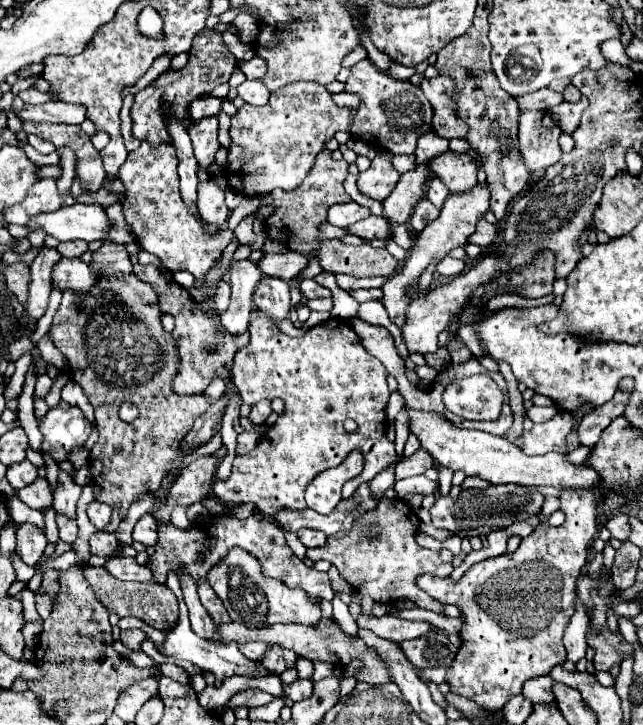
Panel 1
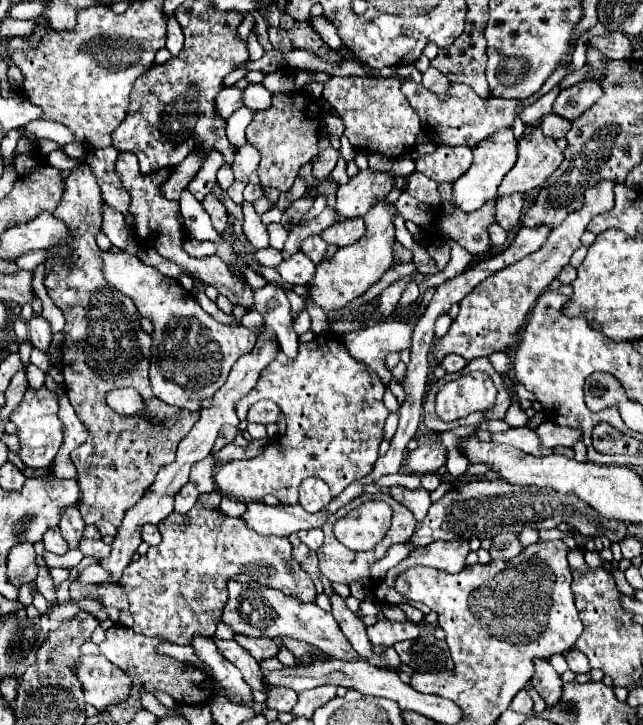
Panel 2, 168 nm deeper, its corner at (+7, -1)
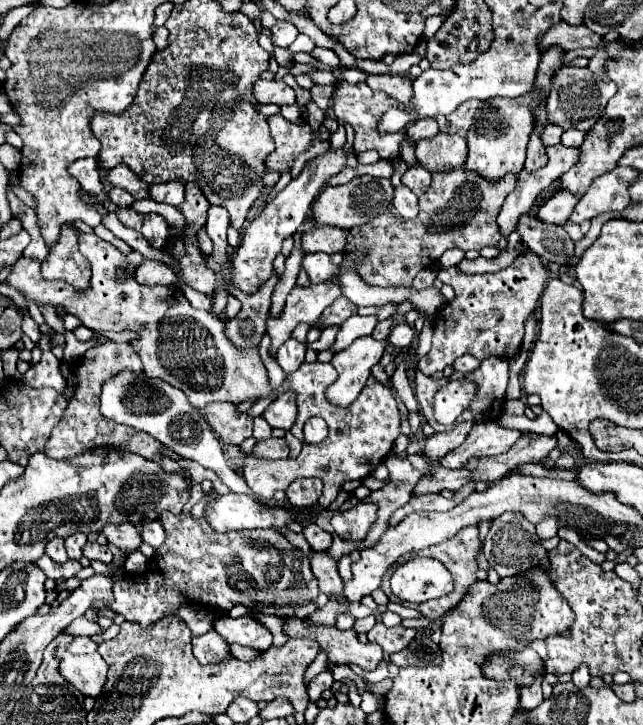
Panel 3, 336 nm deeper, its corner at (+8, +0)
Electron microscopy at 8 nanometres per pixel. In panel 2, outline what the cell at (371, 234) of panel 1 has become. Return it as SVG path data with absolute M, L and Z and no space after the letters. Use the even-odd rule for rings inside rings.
M343 219L343 221L333 223L331 227L327 227L321 233L321 237L327 243L335 243L339 247L355 243L357 239L361 239L361 235L365 235L365 223L363 223L363 219Z

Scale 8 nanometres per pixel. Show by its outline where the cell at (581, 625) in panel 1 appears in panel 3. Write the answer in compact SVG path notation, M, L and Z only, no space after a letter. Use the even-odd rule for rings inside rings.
M578 666L574 672L572 672L572 682L578 686L578 688L584 688L590 684L590 672L588 672L588 666Z

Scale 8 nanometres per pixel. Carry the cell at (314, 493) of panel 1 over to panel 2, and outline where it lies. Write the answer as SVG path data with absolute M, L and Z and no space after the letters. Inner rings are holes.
M309 477L299 487L299 503L309 513L317 513L317 511L325 509L331 499L333 499L331 491L329 491L329 487L327 487L327 483L323 479Z

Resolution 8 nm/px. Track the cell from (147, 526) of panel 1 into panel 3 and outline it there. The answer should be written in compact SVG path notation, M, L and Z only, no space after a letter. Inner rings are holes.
M146 522L142 526L142 538L146 544L150 544L152 548L158 548L164 540L166 540L166 534L164 534L164 528L160 522Z

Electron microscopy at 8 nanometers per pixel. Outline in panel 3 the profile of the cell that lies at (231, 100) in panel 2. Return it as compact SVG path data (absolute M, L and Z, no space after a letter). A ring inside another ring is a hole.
M258 80L254 84L254 96L258 98L260 104L294 104L296 102L296 92L290 88L286 82L270 82L270 80Z

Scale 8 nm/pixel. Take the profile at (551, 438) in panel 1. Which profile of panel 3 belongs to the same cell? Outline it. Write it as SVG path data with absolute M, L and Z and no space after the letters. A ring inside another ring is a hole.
M496 422L476 424L470 436L456 450L450 450L444 458L440 458L440 466L444 468L464 468L470 458L498 456L512 448L512 444L520 438L522 432L504 428Z

